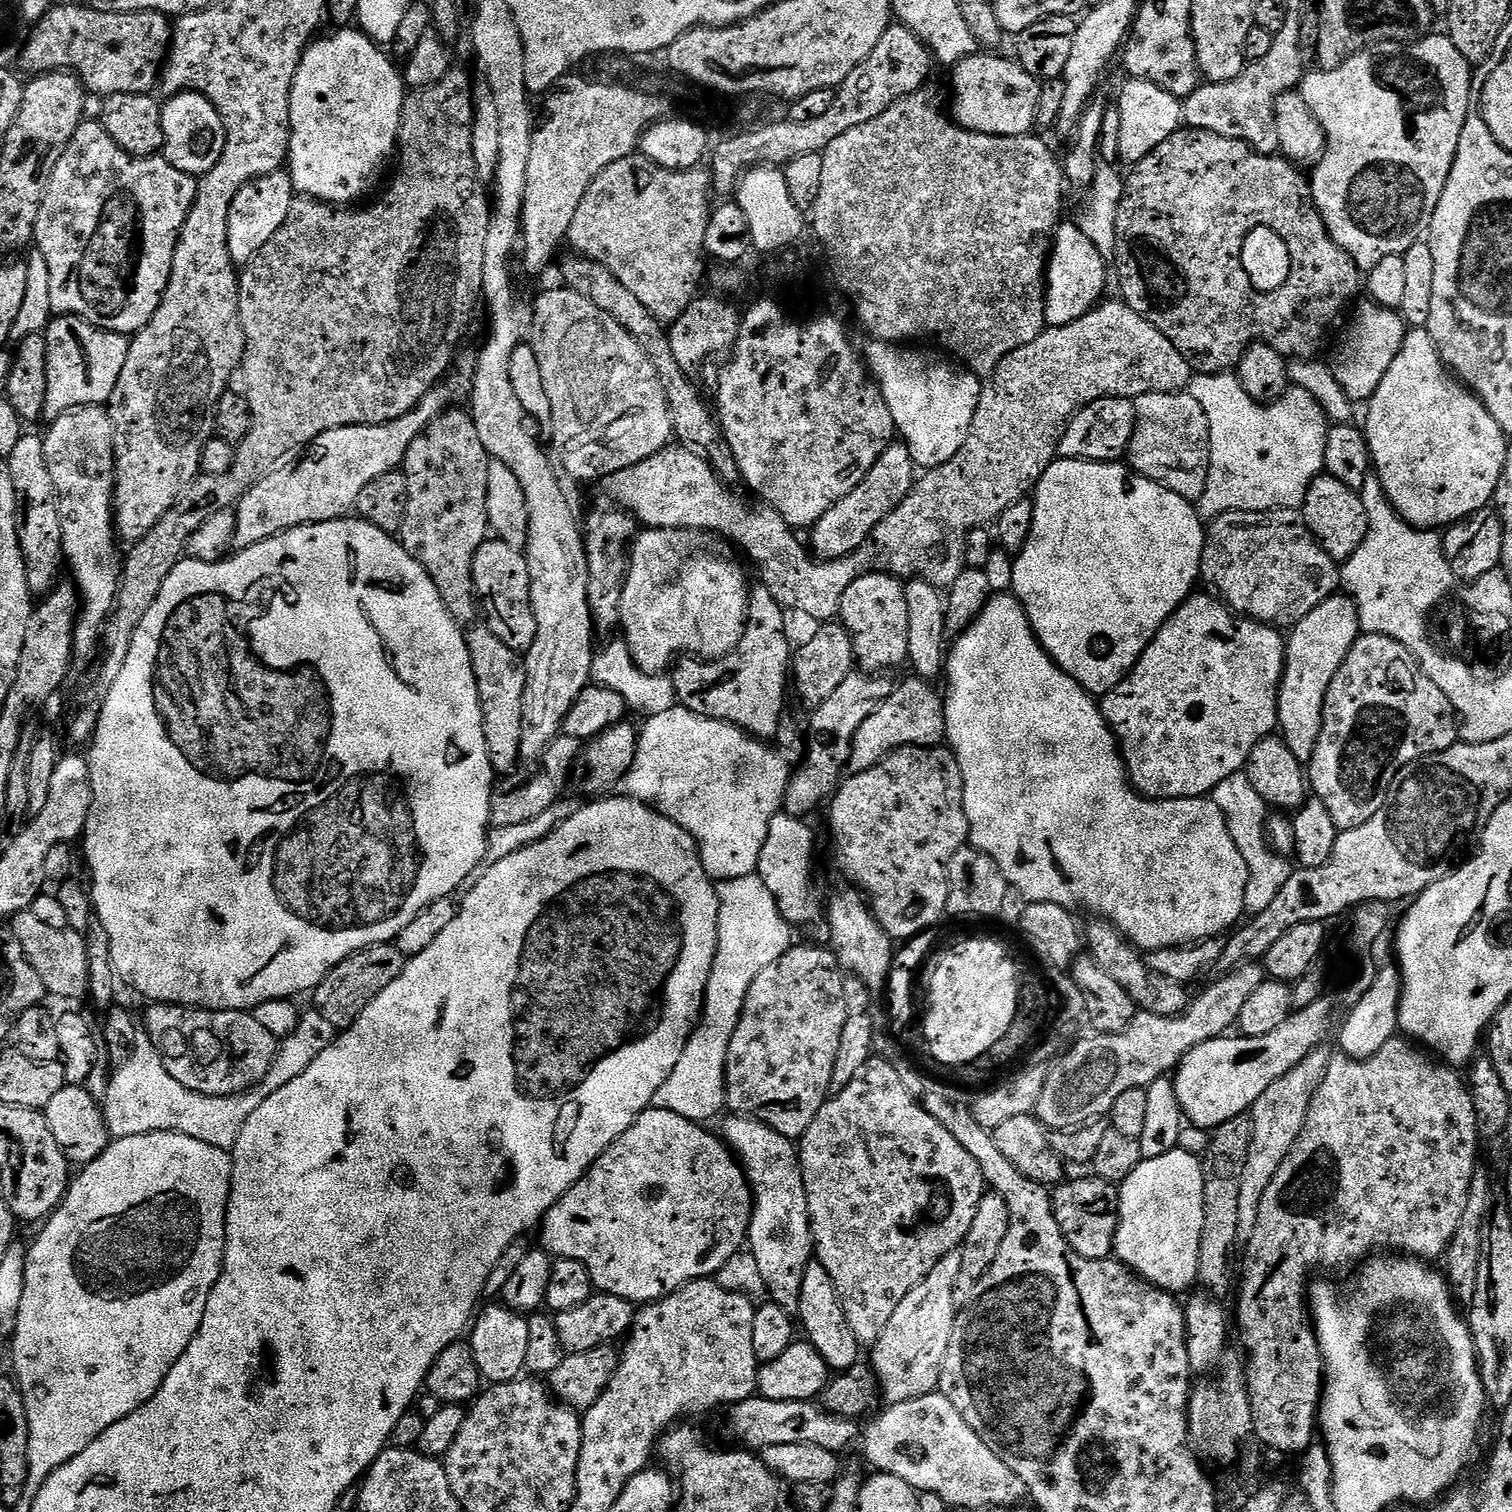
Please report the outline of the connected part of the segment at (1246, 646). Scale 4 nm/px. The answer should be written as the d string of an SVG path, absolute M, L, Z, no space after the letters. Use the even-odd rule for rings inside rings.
M1193 594L1189 596L1188 599L1177 608L1175 614L1173 614L1173 616L1160 627L1158 634L1152 639L1148 649L1141 654L1140 660L1134 667L1132 667L1131 672L1124 677L1121 684L1119 684L1114 691L1106 693L1099 701L1100 712L1106 718L1106 722L1108 723L1109 728L1112 729L1113 734L1115 734L1117 744L1120 745L1120 754L1124 757L1124 765L1128 768L1128 778L1132 781L1132 787L1135 788L1141 796L1148 797L1149 800L1177 800L1178 798L1190 798L1191 796L1207 797L1224 778L1229 777L1230 774L1234 774L1235 772L1245 771L1248 759L1250 758L1250 750L1254 750L1254 746L1258 746L1260 740L1264 739L1265 736L1273 735L1278 728L1278 702L1276 700L1280 697L1280 680L1284 676L1284 650L1286 647L1286 640L1282 635L1281 629L1271 624L1261 624L1259 620L1241 618L1237 616L1223 600L1212 594L1207 595L1208 596L1199 596L1199 594Z

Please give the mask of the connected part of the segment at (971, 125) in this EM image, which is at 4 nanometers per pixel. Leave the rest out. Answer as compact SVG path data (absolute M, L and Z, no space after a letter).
M1000 54L967 56L952 72L951 115L971 132L987 136L1026 136L1036 128L1041 81L1035 80L1015 59Z

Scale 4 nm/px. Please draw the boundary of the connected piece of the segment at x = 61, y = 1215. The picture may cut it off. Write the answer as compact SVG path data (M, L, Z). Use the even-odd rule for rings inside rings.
M151 1132L150 1134L131 1136L130 1138L122 1138L121 1140L113 1139L109 1143L108 1149L98 1159L83 1165L81 1172L84 1173L77 1180L75 1177L69 1183L68 1192L64 1196L60 1207L47 1220L43 1221L41 1228L44 1229L41 1230L40 1237L33 1242L32 1249L28 1252L28 1261L24 1264L24 1277L22 1277L22 1283L24 1285L22 1302L18 1306L16 1326L10 1336L10 1339L12 1339L13 1368L11 1371L14 1373L16 1383L20 1386L22 1398L26 1402L26 1418L28 1419L28 1429L30 1430L30 1446L28 1447L28 1492L32 1494L38 1490L42 1490L46 1478L50 1478L50 1474L54 1474L54 1470L58 1470L63 1464L70 1462L70 1458L78 1458L78 1454L82 1454L82 1450L86 1450L86 1446L90 1446L90 1442L97 1440L103 1432L110 1430L110 1426L114 1426L114 1422L126 1418L134 1410L141 1408L150 1398L154 1398L154 1394L162 1386L166 1374L170 1374L174 1362L178 1362L178 1358L184 1353L186 1346L190 1346L190 1342L198 1334L198 1326L202 1326L206 1302L210 1298L210 1290L214 1290L214 1286L218 1282L218 1278L224 1267L224 1251L228 1245L228 1239L226 1238L226 1214L228 1213L228 1195L232 1189L232 1158L225 1149L206 1146L206 1142L198 1142L198 1138L190 1138L186 1134L178 1134L177 1132Z

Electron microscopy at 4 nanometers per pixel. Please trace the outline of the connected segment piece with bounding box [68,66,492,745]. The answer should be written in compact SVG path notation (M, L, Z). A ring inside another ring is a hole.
M459 66L453 67L446 74L446 78L442 78L442 82L434 82L434 86L426 86L425 88L413 88L404 97L404 109L402 110L402 122L400 123L400 138L398 141L398 160L400 156L400 165L396 168L396 177L392 180L392 185L384 192L384 197L381 198L377 204L372 204L369 208L360 208L364 206L337 206L335 204L326 204L323 200L313 200L310 196L300 196L293 199L290 206L290 214L286 214L286 222L282 222L282 226L278 226L278 230L274 234L274 238L270 238L270 242L266 242L266 246L262 246L262 250L258 250L258 254L254 254L254 258L249 264L243 265L242 271L239 273L238 279L240 281L240 297L238 298L238 310L240 311L240 325L244 331L244 358L242 367L246 374L246 397L249 402L249 410L252 411L252 428L249 433L242 438L240 444L235 445L236 453L234 454L234 462L230 466L230 470L224 474L201 474L196 477L184 493L182 493L176 500L174 506L170 506L170 510L166 510L166 514L162 514L162 518L157 524L152 527L141 540L135 541L131 545L132 548L122 560L122 567L120 570L120 589L116 595L116 604L112 608L112 612L108 615L108 621L104 627L104 638L102 641L102 651L99 653L98 659L83 673L84 676L80 680L80 685L76 688L76 693L72 696L72 717L68 720L68 736L76 744L87 745L92 737L96 734L96 727L100 721L102 714L102 706L106 702L106 694L110 694L110 686L114 686L114 682L118 682L118 674L122 674L122 666L126 662L126 654L130 654L130 646L134 642L134 634L138 630L138 626L142 622L142 618L146 618L146 614L150 611L150 606L154 606L154 598L158 598L159 592L162 591L162 582L166 582L166 578L170 578L170 570L174 570L174 566L179 564L182 557L187 550L187 543L190 542L191 536L199 530L207 519L210 519L212 514L217 514L220 510L227 508L235 509L236 505L240 503L241 498L250 491L257 484L267 472L271 472L273 468L277 467L281 462L289 459L293 454L299 453L305 444L308 444L314 438L318 438L318 434L326 434L326 430L338 430L346 426L362 426L363 424L385 424L391 420L397 420L405 416L410 410L414 410L414 406L418 406L420 399L426 395L428 391L436 387L445 379L446 373L453 367L454 359L452 355L456 352L456 343L464 336L464 331L468 328L468 323L472 320L472 311L476 308L476 303L481 303L482 293L484 291L484 283L482 282L482 266L486 266L486 233L490 231L490 218L492 217L492 210L490 207L489 197L484 197L482 193L476 192L476 184L478 185L478 177L476 174L476 163L474 162L474 142L472 141L472 127L474 126L474 106L472 105L472 86L473 77L468 77Z

